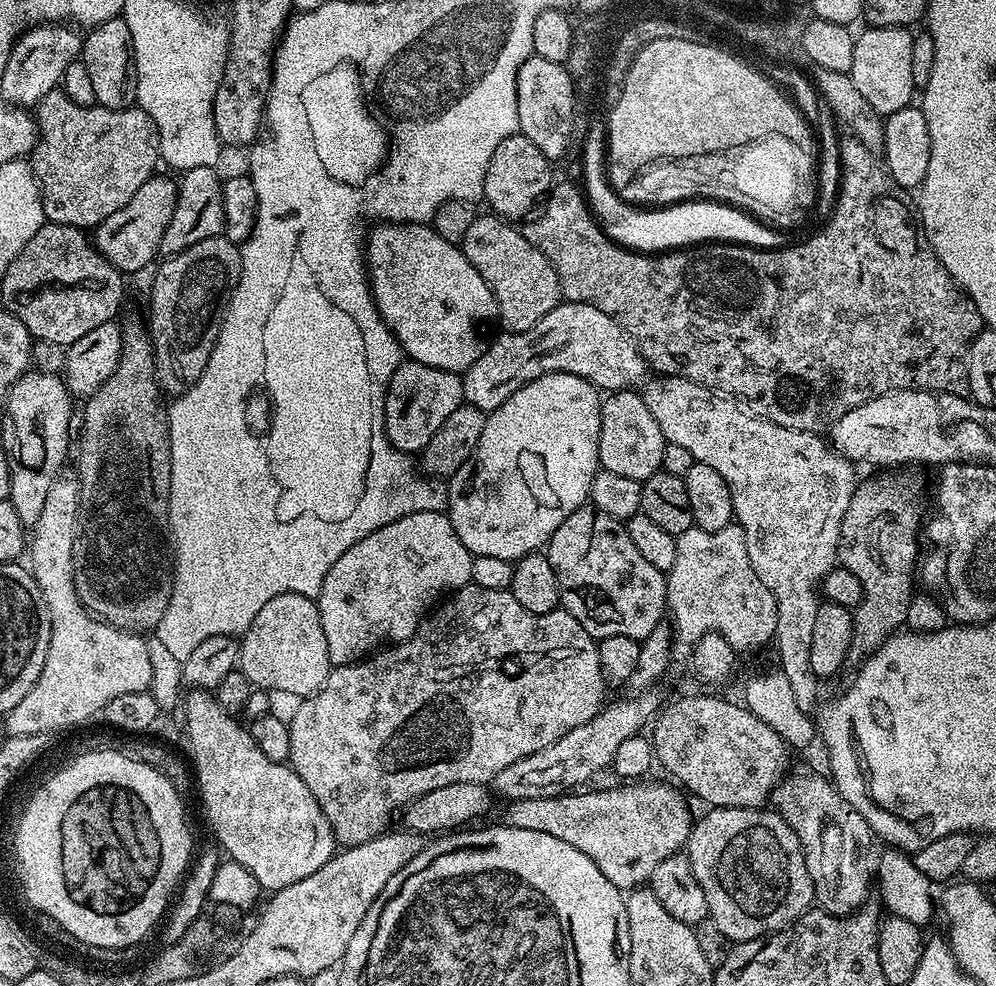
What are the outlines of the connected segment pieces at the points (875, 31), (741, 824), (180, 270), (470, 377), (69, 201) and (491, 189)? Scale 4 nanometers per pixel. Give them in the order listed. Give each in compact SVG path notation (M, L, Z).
M871 26L863 29L865 32L855 37L854 60L851 70L851 78L854 86L870 102L873 110L882 118L894 114L894 110L902 110L913 103L912 95L918 92L912 73L912 37L913 33L907 27L903 28L873 28Z
M714 807L707 811L693 823L686 855L706 894L708 915L729 942L780 932L813 907L812 879L798 834L779 812Z
M223 234L206 238L202 242L194 242L194 246L182 250L177 256L169 256L159 261L152 293L146 300L146 328L150 333L152 350L156 354L156 379L165 393L185 392L190 386L194 386L194 382L198 382L198 378L202 378L202 370L206 370L206 362L210 362L210 354L222 330L224 314L228 311L232 291L236 289L236 283L239 281L240 248Z
M573 300L557 304L554 310L550 310L550 314L546 314L546 318L542 318L542 322L538 322L530 330L504 332L496 341L494 340L485 347L480 357L462 373L464 403L481 408L485 414L502 406L502 402L506 402L506 398L510 398L510 394L514 394L514 390L518 390L546 374L555 372L574 374L593 384L596 389L609 393L632 390L643 385L649 375L647 372L650 372L648 361L644 359L636 345L629 340L627 332L616 321L616 318L610 314L602 314L602 310L598 310L598 306L590 306Z
M57 90L46 94L46 98L40 100L34 112L34 119L38 125L38 139L36 141L36 147L30 153L30 163L32 165L32 172L40 184L40 201L44 207L45 221L53 224L69 224L70 227L81 230L95 229L96 225L101 224L106 218L110 218L110 214L122 210L122 206L126 206L126 202L130 202L130 198L134 198L134 193L142 187L142 182L149 180L157 171L156 164L159 165L161 163L158 126L154 126L150 114L146 114L138 106L123 108L122 110L110 110L109 108L99 106L83 108L74 102L70 102L70 98L66 98L64 91Z
M519 134L506 138L506 142L502 142L498 150L494 150L490 166L486 166L483 199L488 200L489 206L492 207L489 209L495 215L509 222L523 221L529 215L527 212L532 207L535 209L551 189L554 183L552 168L553 165L542 154L542 150L538 150L538 146L530 142L530 138Z

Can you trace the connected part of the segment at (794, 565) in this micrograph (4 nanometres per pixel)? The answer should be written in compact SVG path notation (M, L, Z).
M664 374L656 379L660 380L649 379L643 385L642 395L646 406L650 406L650 414L654 414L654 422L658 422L667 443L690 450L693 461L713 467L729 487L732 515L746 534L746 554L750 554L750 566L754 566L754 574L758 574L762 586L766 586L766 590L770 590L776 599L778 622L774 645L780 660L779 671L788 679L800 710L813 713L820 700L820 680L810 667L814 618L822 603L820 591L826 574L838 564L842 518L858 483L857 469L852 461L841 456L831 443L826 442L825 437L823 440L823 435L778 426L772 420L753 414L735 399L703 384L695 384L684 376Z

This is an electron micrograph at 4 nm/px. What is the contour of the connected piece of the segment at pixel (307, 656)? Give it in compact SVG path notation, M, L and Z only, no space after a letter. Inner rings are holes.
M283 592L278 598L270 598L262 610L250 622L240 640L239 671L244 673L249 684L257 689L267 689L272 694L285 692L295 698L307 698L313 696L326 682L328 673L334 665L330 654L326 650L326 634L322 630L322 618L320 617L320 605L311 596Z

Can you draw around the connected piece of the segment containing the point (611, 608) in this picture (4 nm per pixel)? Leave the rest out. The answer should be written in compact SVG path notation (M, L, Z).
M591 506L574 510L574 514L570 514L570 518L566 518L548 539L546 555L558 578L563 611L569 612L593 640L599 642L606 638L625 636L642 641L648 637L650 630L654 630L654 626L665 619L665 573L650 566L650 562L638 554L634 542L630 542L625 521L615 520L610 514Z

